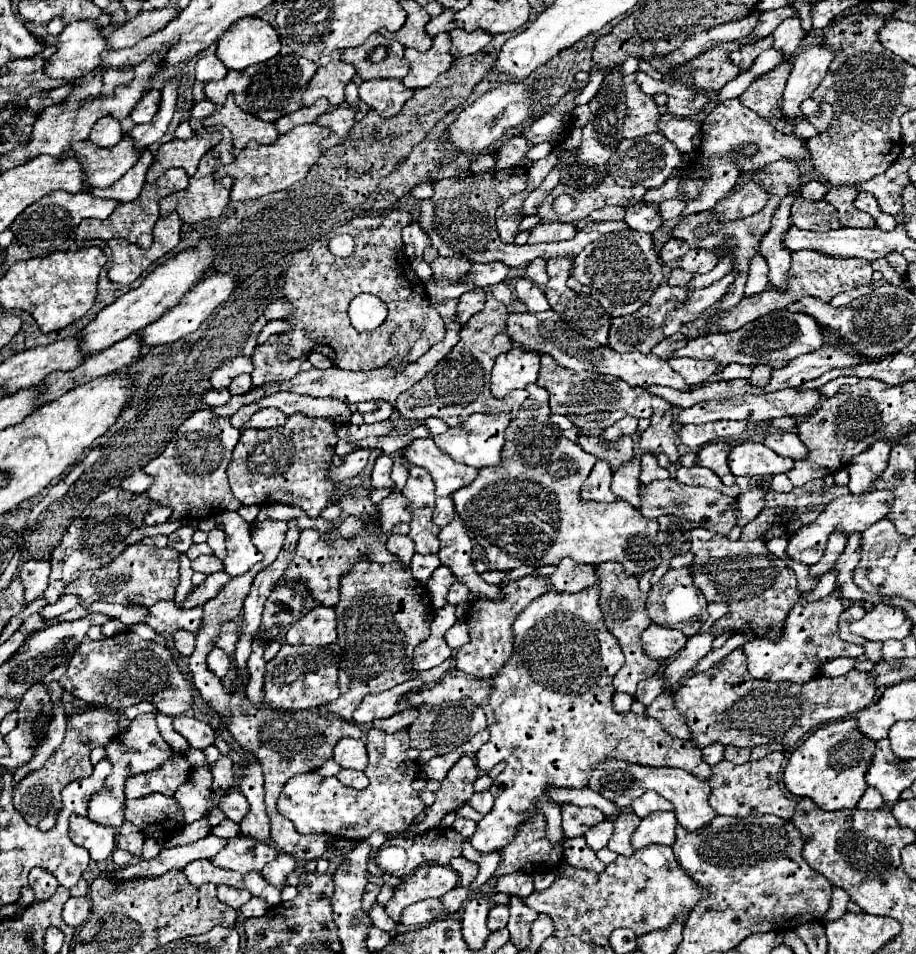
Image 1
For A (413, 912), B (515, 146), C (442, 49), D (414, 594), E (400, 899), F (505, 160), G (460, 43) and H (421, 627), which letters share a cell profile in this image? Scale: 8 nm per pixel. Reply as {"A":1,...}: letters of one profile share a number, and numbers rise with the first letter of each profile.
{"A":1,"B":2,"C":3,"D":4,"E":5,"F":2,"G":6,"H":4}

